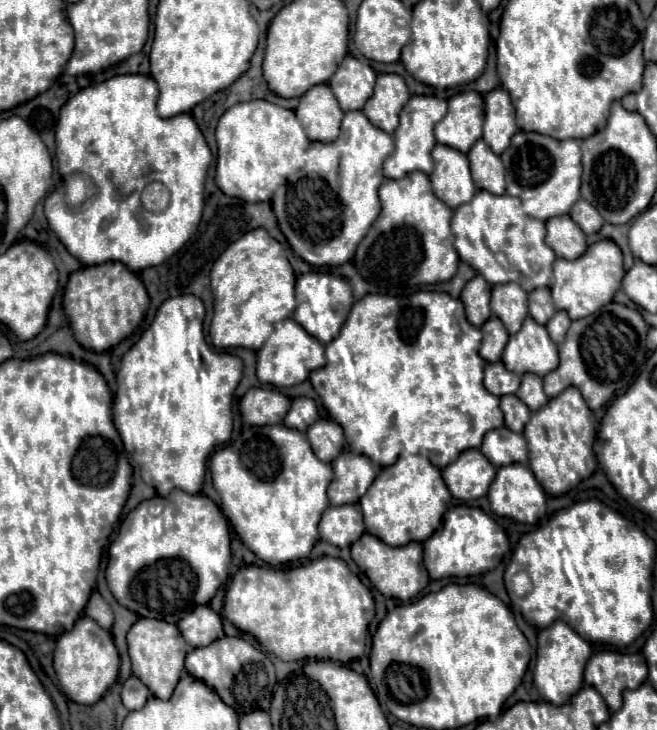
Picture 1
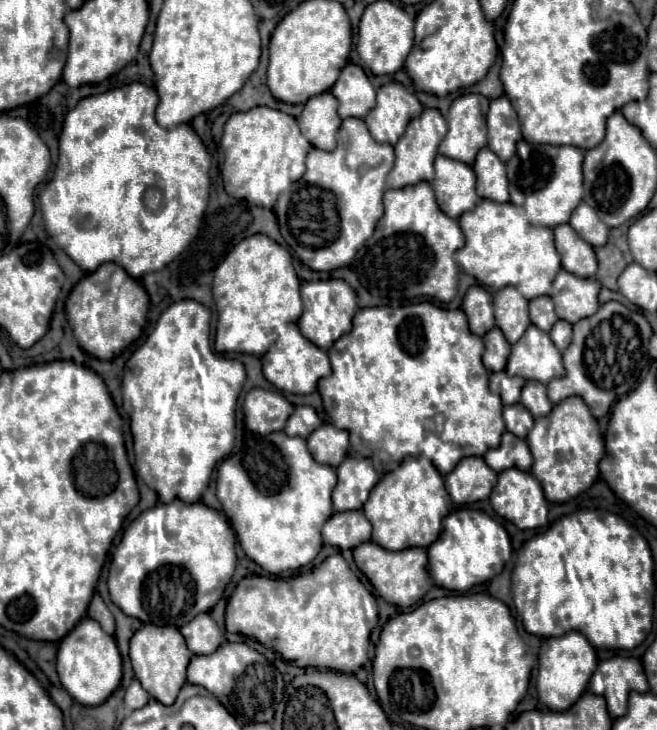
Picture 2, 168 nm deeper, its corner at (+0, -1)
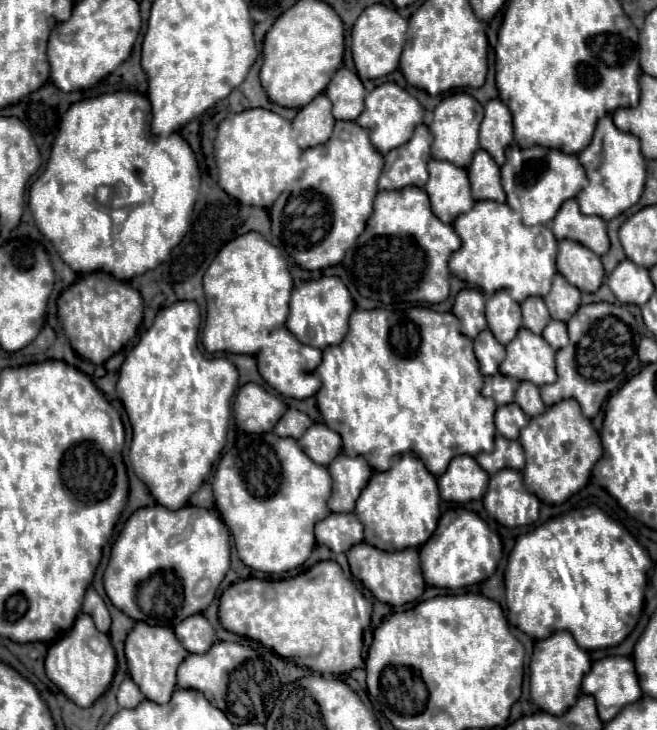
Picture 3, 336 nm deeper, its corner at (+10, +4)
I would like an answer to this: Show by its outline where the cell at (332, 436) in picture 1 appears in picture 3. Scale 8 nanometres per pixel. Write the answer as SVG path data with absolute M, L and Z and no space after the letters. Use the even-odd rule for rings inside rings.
M313 424L297 442L303 452L321 466L329 466L329 462L333 462L341 452L341 436L325 424Z

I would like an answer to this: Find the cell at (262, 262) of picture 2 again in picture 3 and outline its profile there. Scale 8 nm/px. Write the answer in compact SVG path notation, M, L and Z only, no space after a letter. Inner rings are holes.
M247 232L219 250L205 272L203 288L207 299L203 326L205 350L255 356L261 350L259 334L285 324L293 280L281 250L259 232Z

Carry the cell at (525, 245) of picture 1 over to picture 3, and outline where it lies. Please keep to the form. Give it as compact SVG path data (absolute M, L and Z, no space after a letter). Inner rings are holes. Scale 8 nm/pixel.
M479 200L469 212L457 216L453 228L461 236L461 248L449 260L449 270L455 276L477 284L485 294L505 290L517 302L549 292L551 278L557 272L557 238L549 226L525 226L507 204Z

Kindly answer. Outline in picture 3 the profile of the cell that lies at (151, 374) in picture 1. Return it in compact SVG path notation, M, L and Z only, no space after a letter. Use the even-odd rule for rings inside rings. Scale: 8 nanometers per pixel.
M179 300L157 312L151 328L127 354L119 370L117 396L125 406L133 428L129 460L137 478L149 488L153 498L169 508L183 508L193 492L199 490L213 462L221 456L231 416L231 400L237 390L237 368L227 358L207 358L197 350L197 328L201 316L195 302Z

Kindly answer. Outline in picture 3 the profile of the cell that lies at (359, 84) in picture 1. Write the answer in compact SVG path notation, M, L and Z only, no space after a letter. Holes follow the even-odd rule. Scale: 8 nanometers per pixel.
M345 66L335 72L325 96L333 104L335 120L355 120L365 110L365 88L359 76Z

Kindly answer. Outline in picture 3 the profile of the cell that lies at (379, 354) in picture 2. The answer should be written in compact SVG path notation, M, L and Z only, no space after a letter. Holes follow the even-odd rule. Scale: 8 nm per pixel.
M415 306L415 308L403 310L403 312L391 312L391 310L383 310L383 308L375 308L375 310L355 308L351 312L349 332L345 334L343 342L337 344L337 346L327 346L323 350L323 362L317 368L317 376L321 378L321 388L317 392L317 406L319 406L319 412L325 420L325 424L329 428L333 428L343 438L343 452L347 456L365 456L369 466L377 472L387 470L389 464L391 464L391 458L397 456L397 454L403 454L407 450L417 454L425 462L425 466L429 468L429 472L433 476L441 476L445 472L445 468L449 466L449 460L453 456L459 456L459 454L477 456L479 452L491 452L493 450L493 438L495 438L493 416L495 416L497 404L493 404L493 400L489 400L481 394L483 376L479 372L477 360L475 360L475 354L473 354L473 340L469 340L467 336L463 336L459 332L459 320L457 320L457 316L453 316L453 312L441 314L441 312L435 312L431 308L423 308L423 306Z

